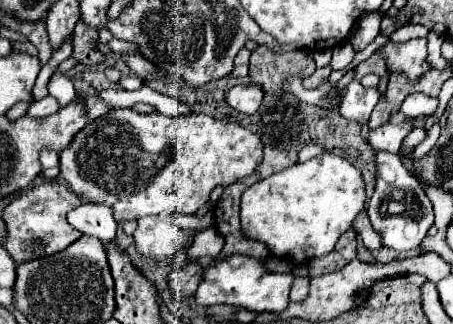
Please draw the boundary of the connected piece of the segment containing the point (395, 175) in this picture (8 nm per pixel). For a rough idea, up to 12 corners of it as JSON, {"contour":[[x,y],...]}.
{"contour":[[377,151],[367,203],[383,245],[419,247],[433,203],[399,157]]}

